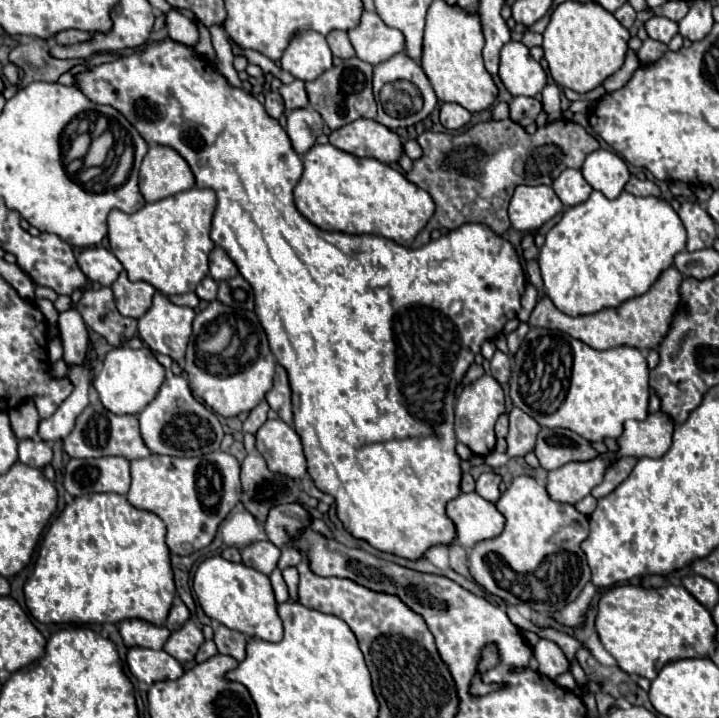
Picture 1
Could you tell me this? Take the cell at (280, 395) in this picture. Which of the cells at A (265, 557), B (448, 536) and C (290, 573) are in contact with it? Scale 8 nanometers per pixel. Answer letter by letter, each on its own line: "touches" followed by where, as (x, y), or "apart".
A: apart
B: touches (290, 391)
C: apart

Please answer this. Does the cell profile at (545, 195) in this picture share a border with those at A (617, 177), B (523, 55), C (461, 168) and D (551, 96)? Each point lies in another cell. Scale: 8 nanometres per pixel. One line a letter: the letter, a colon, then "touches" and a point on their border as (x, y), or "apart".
A: apart
B: apart
C: touches (512, 196)
D: apart

